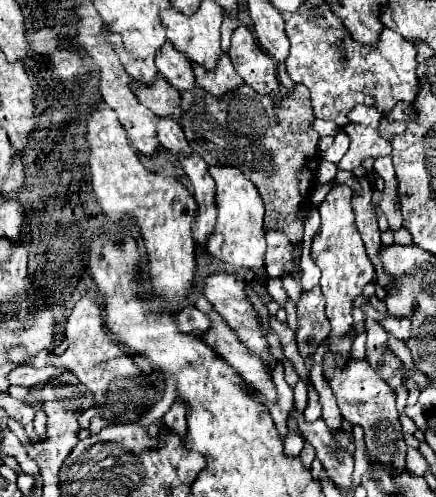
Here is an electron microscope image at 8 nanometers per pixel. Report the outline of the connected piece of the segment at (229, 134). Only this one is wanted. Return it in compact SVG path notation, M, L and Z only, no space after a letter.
M198 84L194 88L180 92L180 126L184 130L184 136L194 152L198 152L206 164L220 164L220 166L236 166L244 172L244 176L256 184L264 206L264 228L278 228L284 230L290 238L290 242L300 242L304 234L304 224L296 218L298 208L302 202L308 200L310 196L310 186L314 184L316 178L316 168L318 168L318 154L316 154L316 142L318 134L312 130L310 122L314 120L312 106L310 106L310 94L308 88L302 84L294 84L294 88L278 98L272 98L270 94L260 94L246 84L238 86L236 90L222 94L222 96L212 96L206 94L206 90Z

